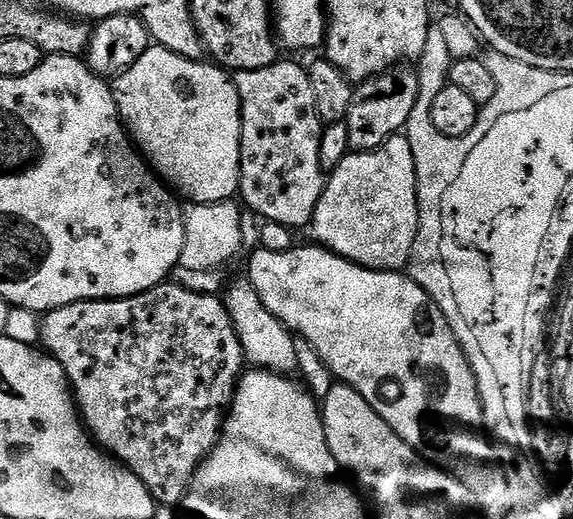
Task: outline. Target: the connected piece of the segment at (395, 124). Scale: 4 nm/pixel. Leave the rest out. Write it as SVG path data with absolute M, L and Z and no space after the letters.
M396 65L390 71L382 71L380 75L374 75L372 79L362 80L354 88L351 96L351 107L347 111L347 142L356 152L371 151L381 146L387 139L400 134L406 128L409 115L417 104L418 97L418 73L411 65Z

